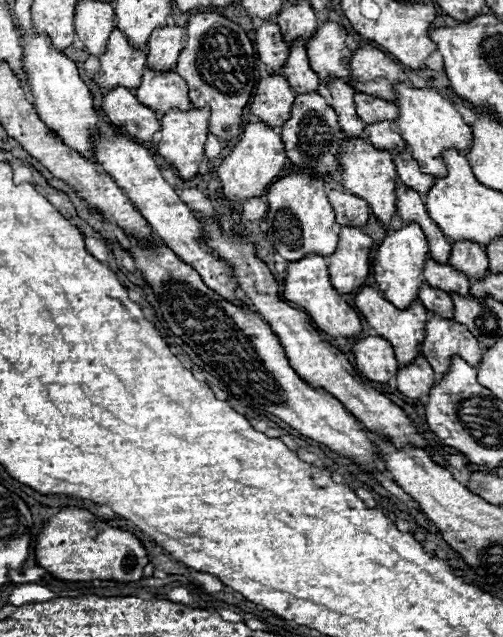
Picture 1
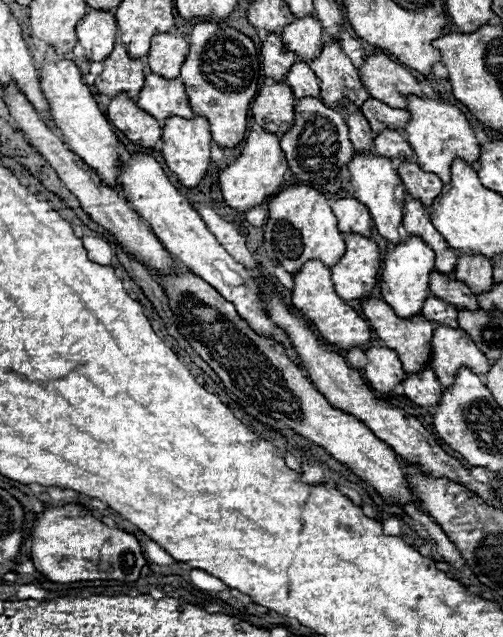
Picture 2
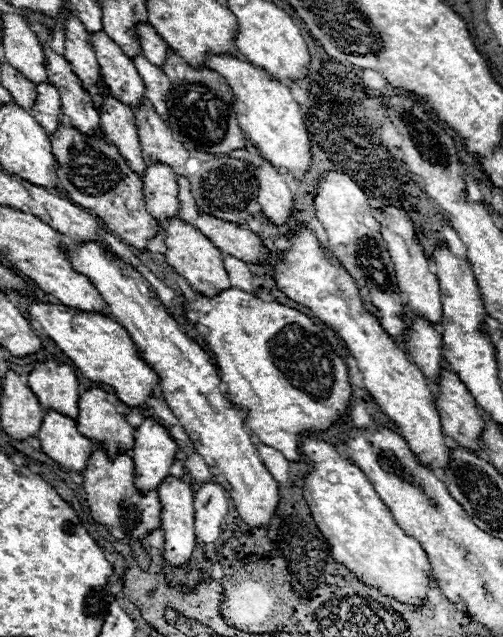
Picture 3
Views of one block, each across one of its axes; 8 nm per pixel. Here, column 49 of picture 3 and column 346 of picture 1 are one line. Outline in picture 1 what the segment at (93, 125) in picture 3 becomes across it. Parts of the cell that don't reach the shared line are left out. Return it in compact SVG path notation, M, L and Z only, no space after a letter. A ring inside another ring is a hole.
M326 20L316 28L314 36L308 40L306 50L308 50L310 66L314 72L318 72L322 82L330 80L332 76L342 80L350 78L348 60L352 52L346 48L344 38L346 38L346 30L338 22Z

